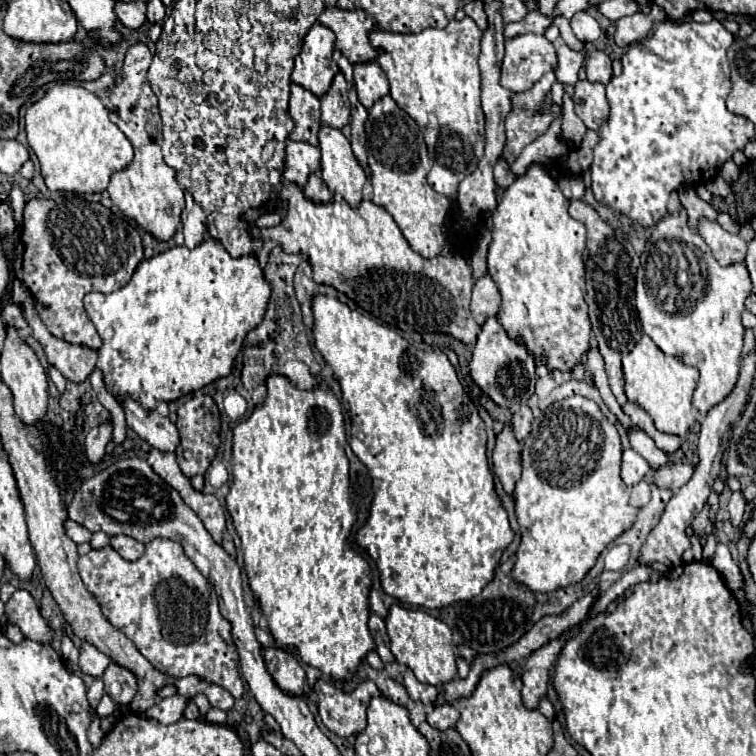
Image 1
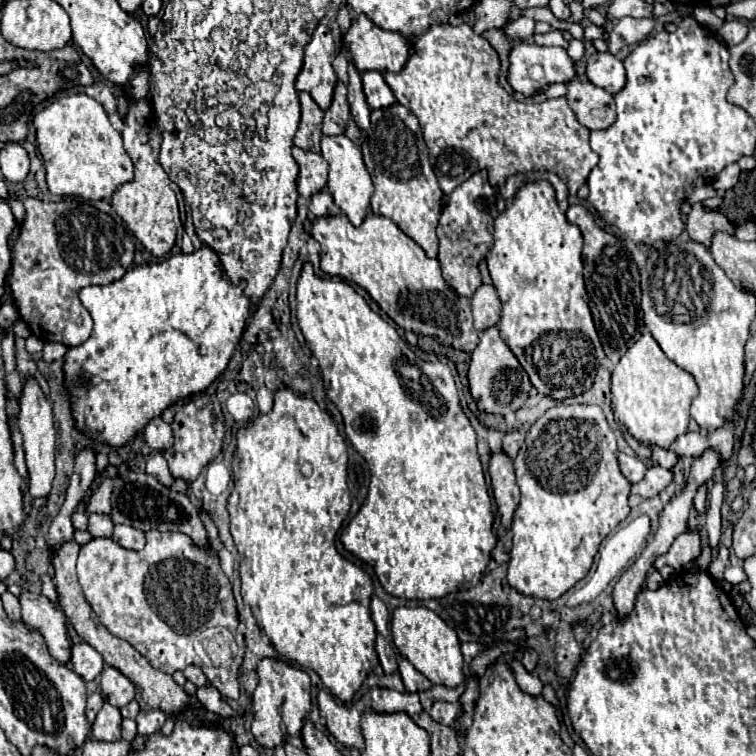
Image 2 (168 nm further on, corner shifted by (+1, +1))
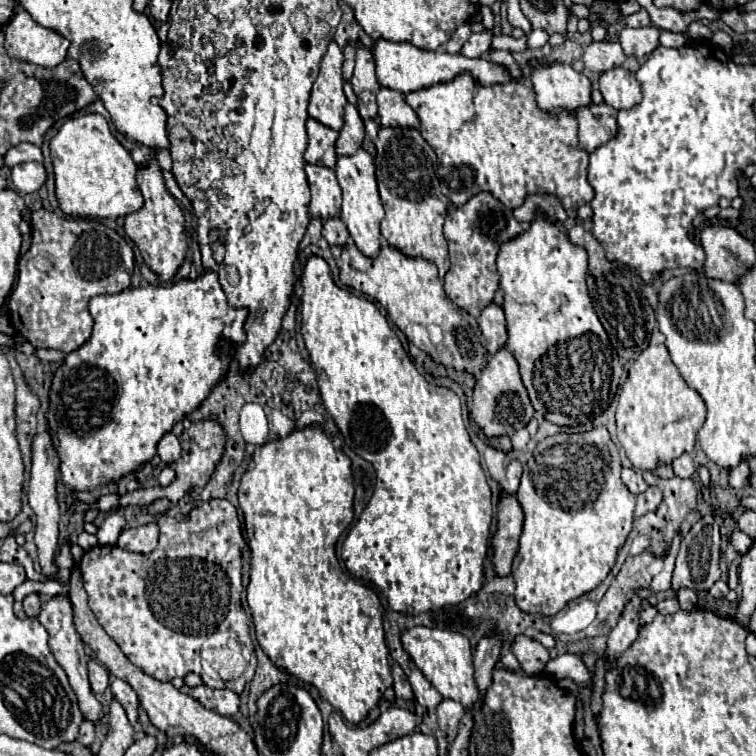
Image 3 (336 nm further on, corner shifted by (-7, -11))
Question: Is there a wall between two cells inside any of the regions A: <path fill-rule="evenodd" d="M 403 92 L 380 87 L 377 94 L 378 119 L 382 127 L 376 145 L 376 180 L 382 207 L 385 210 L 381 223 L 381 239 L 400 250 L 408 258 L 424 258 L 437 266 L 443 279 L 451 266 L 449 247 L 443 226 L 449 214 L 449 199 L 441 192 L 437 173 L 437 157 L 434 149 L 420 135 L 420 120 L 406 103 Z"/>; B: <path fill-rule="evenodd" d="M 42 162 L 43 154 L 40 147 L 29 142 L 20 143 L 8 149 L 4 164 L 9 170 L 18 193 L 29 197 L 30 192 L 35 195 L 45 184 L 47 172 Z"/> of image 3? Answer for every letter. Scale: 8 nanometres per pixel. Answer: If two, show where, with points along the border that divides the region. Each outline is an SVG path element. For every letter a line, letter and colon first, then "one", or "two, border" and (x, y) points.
A: two, border (382, 127), (396, 126), (418, 129)
B: two, border (41, 162), (33, 160), (23, 161), (14, 165), (9, 170)

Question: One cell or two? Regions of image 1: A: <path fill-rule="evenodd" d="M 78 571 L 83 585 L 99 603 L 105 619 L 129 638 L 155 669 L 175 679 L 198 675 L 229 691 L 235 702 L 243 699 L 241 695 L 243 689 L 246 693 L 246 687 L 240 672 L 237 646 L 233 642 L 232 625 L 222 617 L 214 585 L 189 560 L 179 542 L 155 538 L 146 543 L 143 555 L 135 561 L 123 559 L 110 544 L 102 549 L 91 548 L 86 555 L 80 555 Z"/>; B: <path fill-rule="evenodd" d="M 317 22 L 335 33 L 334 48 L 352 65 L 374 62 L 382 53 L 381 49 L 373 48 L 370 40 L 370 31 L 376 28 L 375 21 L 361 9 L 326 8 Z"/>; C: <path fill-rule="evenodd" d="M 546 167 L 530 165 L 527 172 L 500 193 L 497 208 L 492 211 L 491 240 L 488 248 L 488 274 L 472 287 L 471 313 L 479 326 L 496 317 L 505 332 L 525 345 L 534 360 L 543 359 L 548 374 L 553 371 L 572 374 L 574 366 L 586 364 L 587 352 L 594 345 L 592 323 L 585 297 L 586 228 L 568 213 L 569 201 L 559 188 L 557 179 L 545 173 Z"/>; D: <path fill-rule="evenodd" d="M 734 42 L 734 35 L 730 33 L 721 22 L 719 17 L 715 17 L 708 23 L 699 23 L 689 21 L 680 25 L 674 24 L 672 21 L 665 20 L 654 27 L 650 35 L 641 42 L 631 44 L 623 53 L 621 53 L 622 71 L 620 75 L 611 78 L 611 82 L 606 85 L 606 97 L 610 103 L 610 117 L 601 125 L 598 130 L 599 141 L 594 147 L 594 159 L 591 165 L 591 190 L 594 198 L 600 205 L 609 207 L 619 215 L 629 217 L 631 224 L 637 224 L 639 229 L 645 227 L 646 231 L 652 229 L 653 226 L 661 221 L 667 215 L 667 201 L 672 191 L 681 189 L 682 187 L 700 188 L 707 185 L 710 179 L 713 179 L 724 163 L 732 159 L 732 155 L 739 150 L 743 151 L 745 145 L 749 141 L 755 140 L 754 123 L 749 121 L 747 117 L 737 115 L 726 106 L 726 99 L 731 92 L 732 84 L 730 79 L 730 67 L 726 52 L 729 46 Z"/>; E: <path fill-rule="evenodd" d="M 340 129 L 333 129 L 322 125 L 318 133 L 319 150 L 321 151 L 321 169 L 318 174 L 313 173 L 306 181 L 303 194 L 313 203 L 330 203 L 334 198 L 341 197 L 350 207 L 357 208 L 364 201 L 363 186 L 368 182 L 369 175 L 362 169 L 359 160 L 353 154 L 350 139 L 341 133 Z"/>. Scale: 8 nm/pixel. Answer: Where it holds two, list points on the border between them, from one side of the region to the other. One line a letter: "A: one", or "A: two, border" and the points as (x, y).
A: one
B: one
C: two, border (488, 273), (501, 297), (496, 316)
D: one
E: two, border (319, 173), (322, 181), (336, 196)

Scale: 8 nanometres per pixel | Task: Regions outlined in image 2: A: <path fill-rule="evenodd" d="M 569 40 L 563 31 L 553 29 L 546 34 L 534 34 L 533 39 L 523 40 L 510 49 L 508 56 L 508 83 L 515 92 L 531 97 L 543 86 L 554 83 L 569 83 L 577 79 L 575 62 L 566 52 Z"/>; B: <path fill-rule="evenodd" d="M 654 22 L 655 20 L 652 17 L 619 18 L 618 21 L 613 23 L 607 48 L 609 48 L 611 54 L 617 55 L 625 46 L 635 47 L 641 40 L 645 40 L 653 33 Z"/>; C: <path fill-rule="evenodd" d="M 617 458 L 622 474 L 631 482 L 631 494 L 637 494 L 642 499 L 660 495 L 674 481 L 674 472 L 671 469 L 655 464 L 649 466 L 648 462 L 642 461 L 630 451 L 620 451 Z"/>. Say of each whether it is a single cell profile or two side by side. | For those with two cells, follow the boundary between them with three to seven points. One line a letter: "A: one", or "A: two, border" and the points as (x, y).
A: two, border (532, 39), (540, 45), (560, 45), (565, 49)
B: one
C: two, border (649, 466), (643, 478), (631, 485)

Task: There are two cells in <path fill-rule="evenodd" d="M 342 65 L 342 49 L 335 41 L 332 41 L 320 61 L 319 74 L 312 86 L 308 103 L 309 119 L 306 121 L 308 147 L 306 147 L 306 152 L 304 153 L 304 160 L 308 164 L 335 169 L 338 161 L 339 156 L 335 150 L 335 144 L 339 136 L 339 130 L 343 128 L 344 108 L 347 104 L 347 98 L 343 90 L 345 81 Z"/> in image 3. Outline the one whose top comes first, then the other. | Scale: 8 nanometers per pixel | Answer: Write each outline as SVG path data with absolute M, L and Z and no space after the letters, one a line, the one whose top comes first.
M332 41L320 61L319 74L312 86L308 103L309 118L337 131L343 128L344 108L347 104L342 65L342 49Z
M309 118L306 121L306 128L308 147L306 147L306 152L304 153L305 162L335 169L339 157L335 150L339 131L320 124L314 118Z

